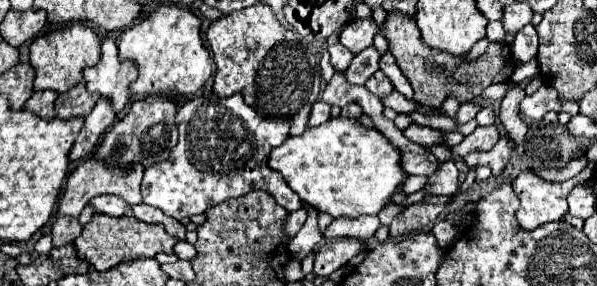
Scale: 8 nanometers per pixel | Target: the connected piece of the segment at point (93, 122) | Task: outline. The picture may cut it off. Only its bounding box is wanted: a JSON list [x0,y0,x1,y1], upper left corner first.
[69,98,117,162]

